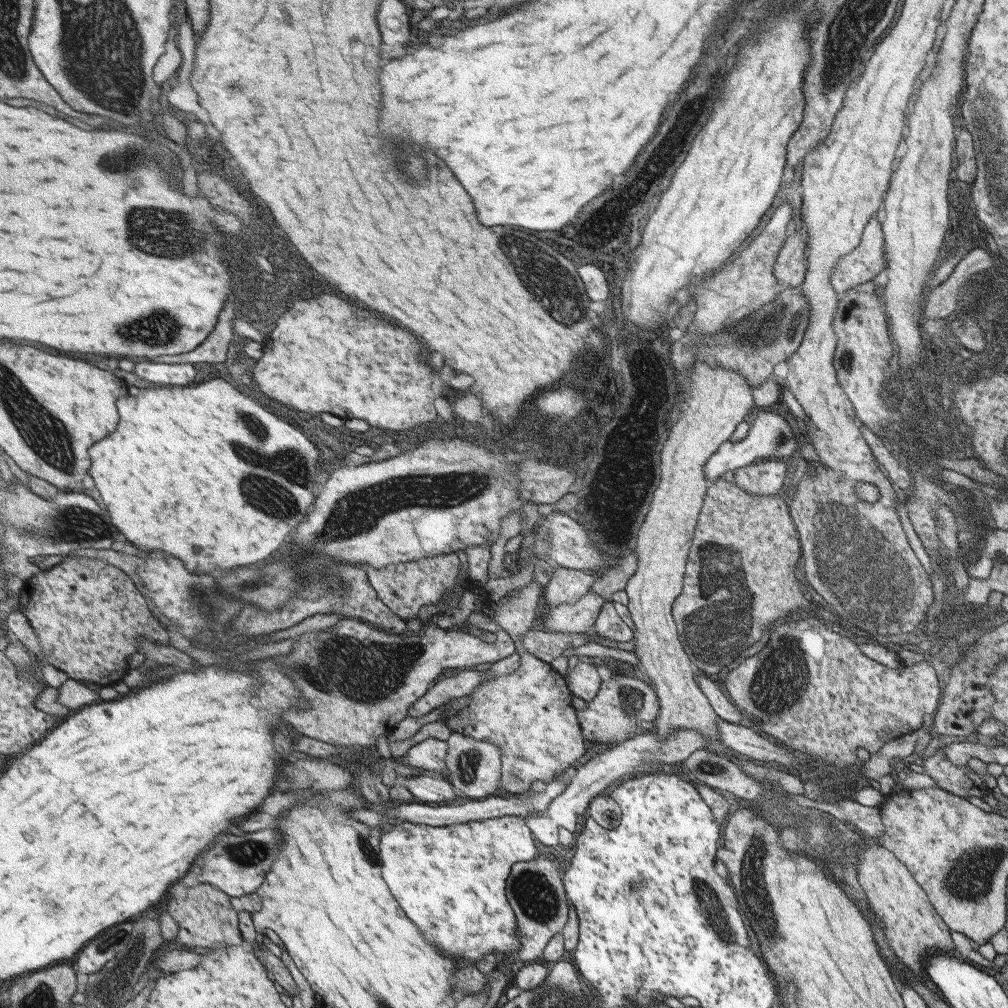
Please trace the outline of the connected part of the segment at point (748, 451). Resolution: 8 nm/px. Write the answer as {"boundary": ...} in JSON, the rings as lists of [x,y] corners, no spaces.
{"boundary":[[[759,408],[755,410],[751,419],[752,422],[749,423],[749,431],[747,431],[745,438],[734,443],[725,441],[722,446],[717,447],[715,454],[707,460],[707,467],[704,472],[709,482],[722,477],[726,470],[734,471],[758,460],[767,460],[768,458],[790,460],[790,454],[797,450],[795,436],[789,424],[779,414],[763,411]]]}

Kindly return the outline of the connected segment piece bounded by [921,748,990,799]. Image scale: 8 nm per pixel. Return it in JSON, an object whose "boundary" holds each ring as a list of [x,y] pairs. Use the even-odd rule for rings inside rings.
{"boundary":[[[937,749],[922,761],[923,774],[929,776],[937,787],[954,795],[983,797],[990,790],[983,783],[981,775],[969,765],[955,765],[945,757],[943,750]]]}

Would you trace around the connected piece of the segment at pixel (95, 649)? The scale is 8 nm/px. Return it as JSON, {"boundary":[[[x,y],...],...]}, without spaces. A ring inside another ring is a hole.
{"boundary":[[[68,557],[66,562],[41,570],[26,580],[20,591],[19,606],[35,631],[46,662],[65,672],[72,680],[112,686],[123,682],[129,672],[129,656],[139,651],[139,640],[155,640],[163,646],[171,644],[169,632],[159,623],[148,604],[148,599],[139,590],[127,573],[97,558]]]}

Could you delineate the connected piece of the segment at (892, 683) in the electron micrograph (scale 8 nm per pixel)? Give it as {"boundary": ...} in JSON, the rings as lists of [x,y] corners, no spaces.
{"boundary":[[[804,612],[803,614],[795,615],[787,624],[776,626],[773,632],[771,631],[768,634],[767,642],[762,645],[762,649],[757,654],[745,658],[735,669],[723,674],[724,677],[720,677],[721,687],[725,695],[743,712],[746,721],[753,722],[761,727],[761,731],[769,733],[779,742],[785,743],[785,746],[793,748],[794,751],[811,755],[813,760],[820,758],[820,761],[822,761],[821,766],[826,767],[829,771],[831,771],[831,767],[848,770],[857,759],[857,748],[864,748],[868,753],[877,753],[881,750],[883,743],[896,739],[901,734],[907,734],[909,730],[915,730],[921,724],[923,714],[933,714],[937,706],[939,706],[939,684],[929,658],[910,666],[903,662],[899,667],[889,668],[879,662],[873,662],[873,660],[865,658],[865,654],[861,654],[861,650],[857,646],[855,646],[855,650],[851,650],[849,646],[855,642],[851,642],[851,639],[841,638],[839,634],[829,632],[823,624],[825,624],[823,620],[809,612]]]}

